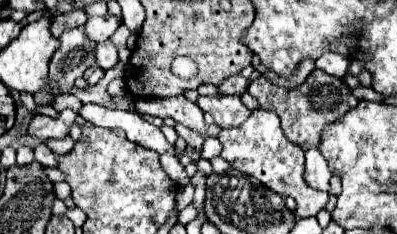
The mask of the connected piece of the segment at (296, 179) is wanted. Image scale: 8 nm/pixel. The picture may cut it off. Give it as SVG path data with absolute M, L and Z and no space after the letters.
M256 109L252 115L238 127L222 129L218 135L222 143L222 159L226 159L234 169L256 177L268 189L276 191L282 197L292 197L296 201L296 217L314 217L328 203L328 193L310 189L304 183L304 151L288 141L280 129L280 119L272 111Z

